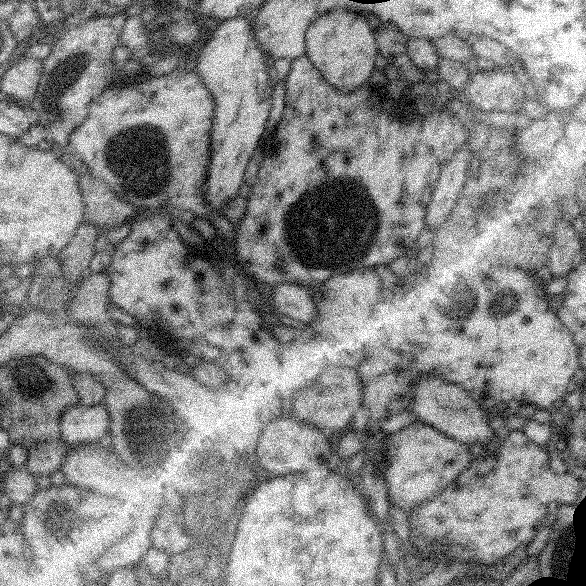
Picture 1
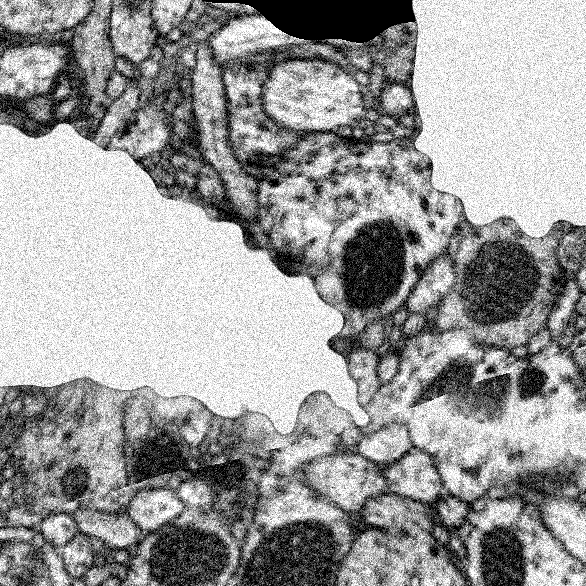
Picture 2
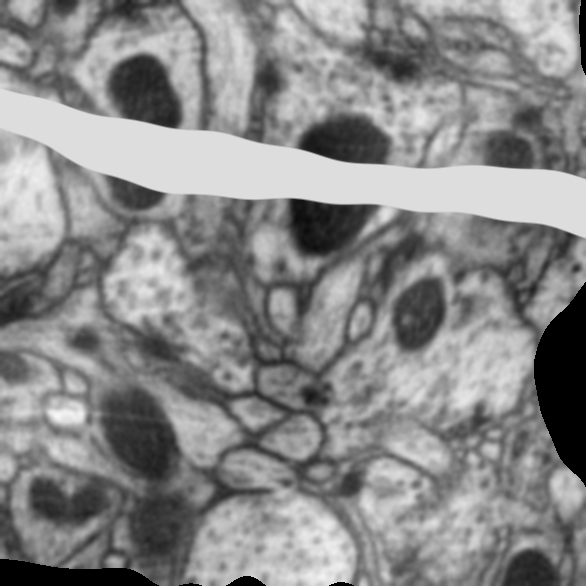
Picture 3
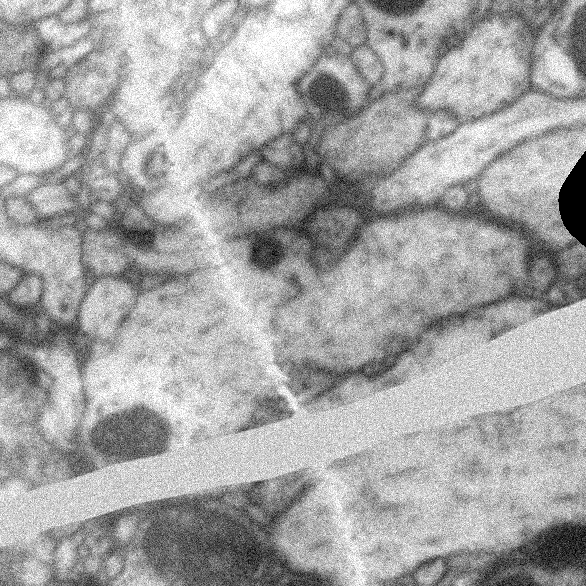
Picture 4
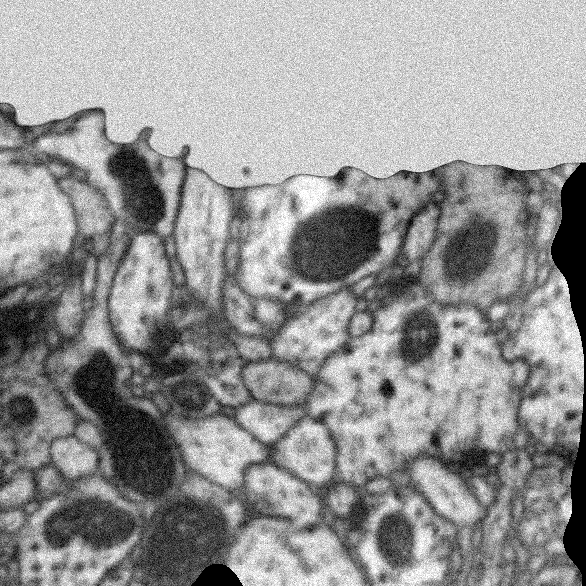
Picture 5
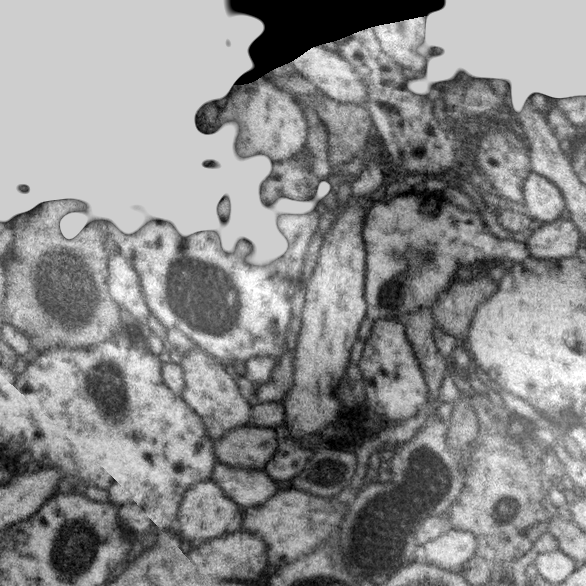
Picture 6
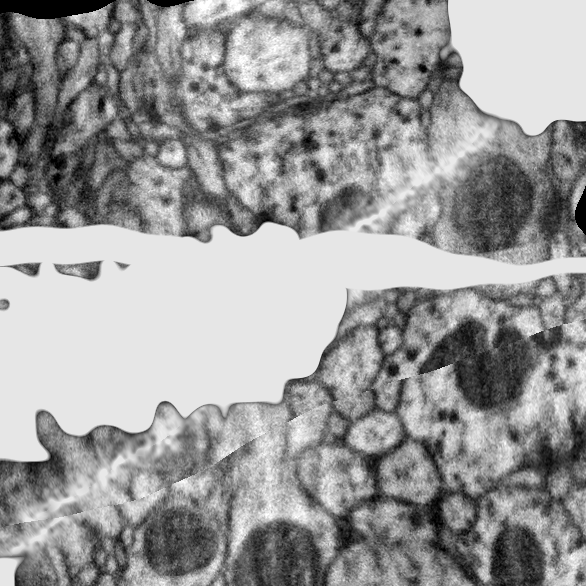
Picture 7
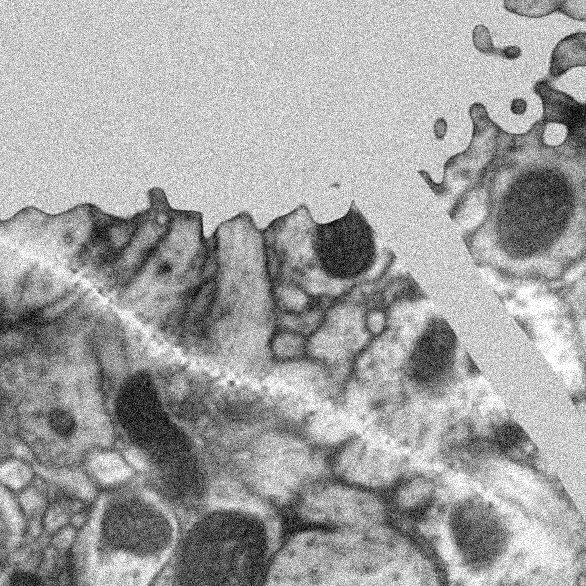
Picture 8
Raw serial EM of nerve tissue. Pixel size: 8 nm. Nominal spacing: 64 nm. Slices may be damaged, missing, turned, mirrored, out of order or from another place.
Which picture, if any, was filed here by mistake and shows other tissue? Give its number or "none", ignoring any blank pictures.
4

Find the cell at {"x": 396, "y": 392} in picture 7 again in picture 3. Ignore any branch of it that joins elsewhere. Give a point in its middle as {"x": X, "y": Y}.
{"x": 322, "y": 333}

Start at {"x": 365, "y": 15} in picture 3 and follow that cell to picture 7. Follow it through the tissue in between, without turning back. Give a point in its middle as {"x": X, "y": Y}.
{"x": 267, "y": 56}

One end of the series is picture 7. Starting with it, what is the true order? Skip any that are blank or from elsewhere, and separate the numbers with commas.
7, 2, 8, 6, 5, 3, 1

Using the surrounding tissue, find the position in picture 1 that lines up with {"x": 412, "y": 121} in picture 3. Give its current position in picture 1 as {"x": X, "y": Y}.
{"x": 410, "y": 185}

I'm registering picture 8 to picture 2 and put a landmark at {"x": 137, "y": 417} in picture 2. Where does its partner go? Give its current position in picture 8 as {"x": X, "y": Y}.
{"x": 116, "y": 364}

